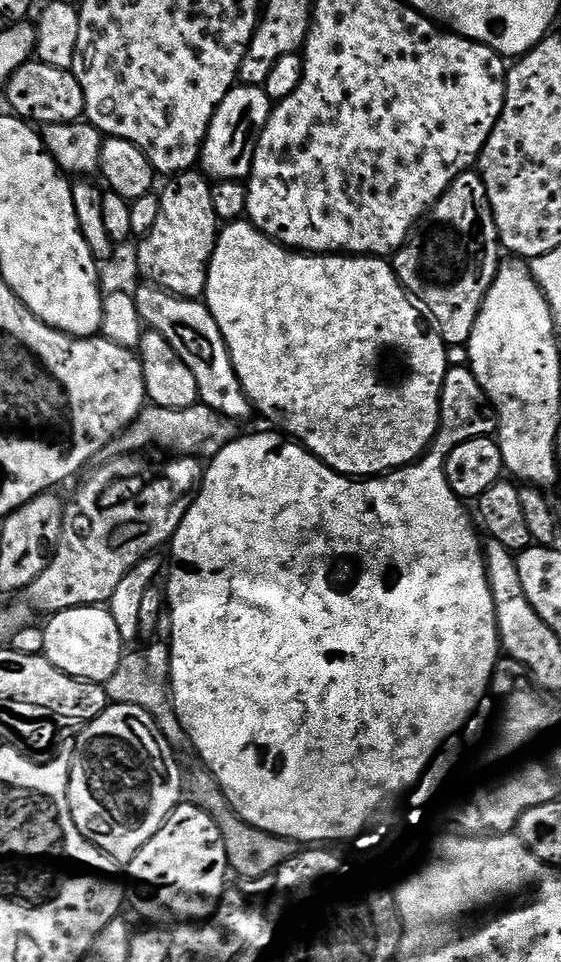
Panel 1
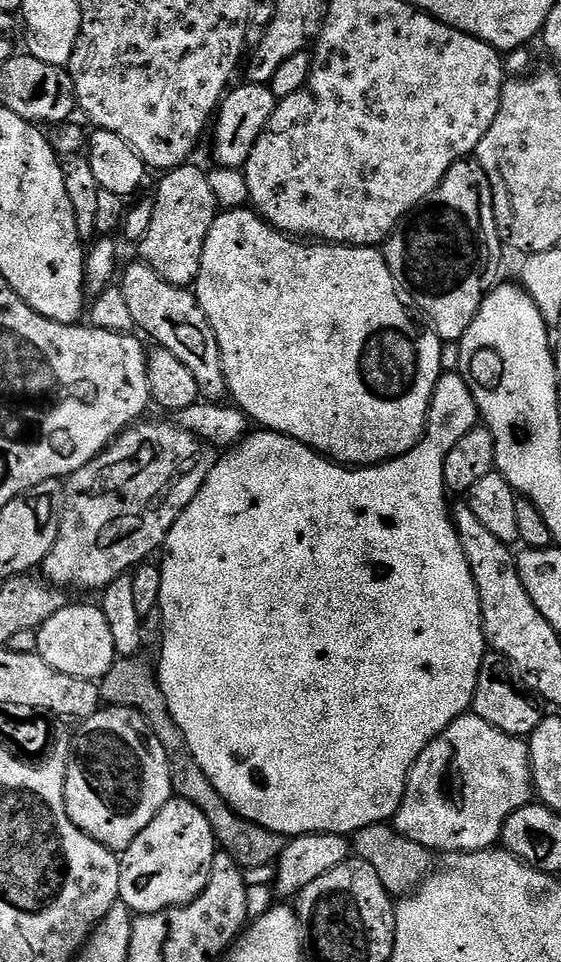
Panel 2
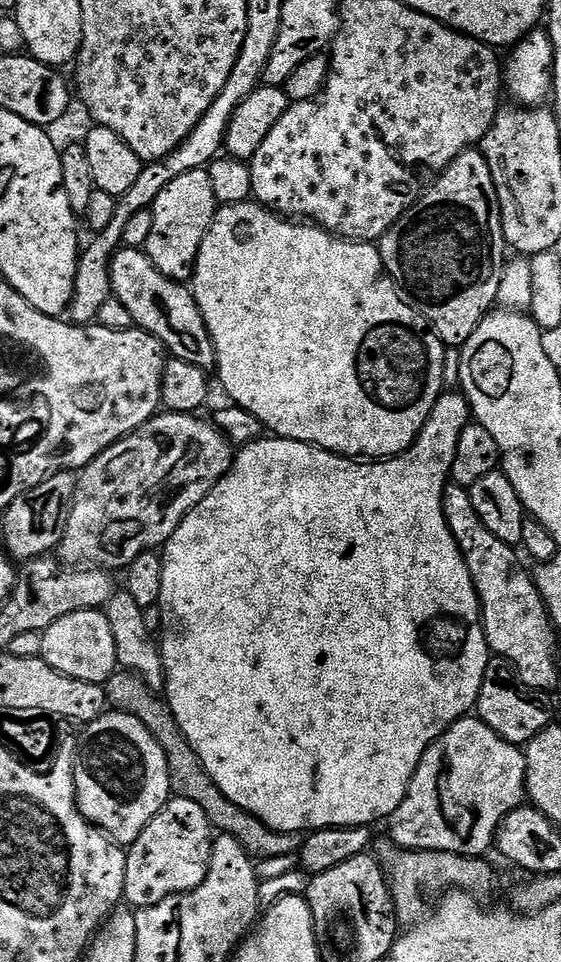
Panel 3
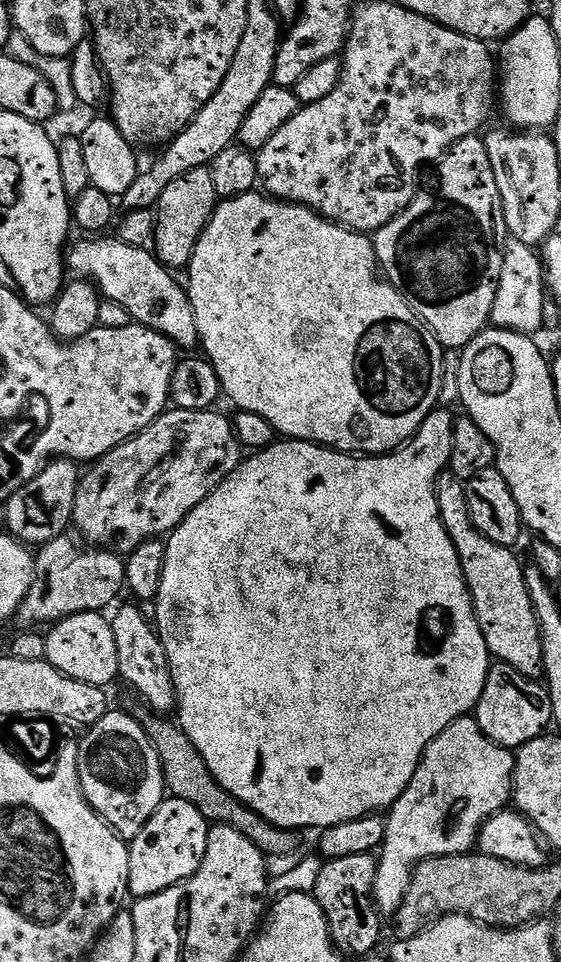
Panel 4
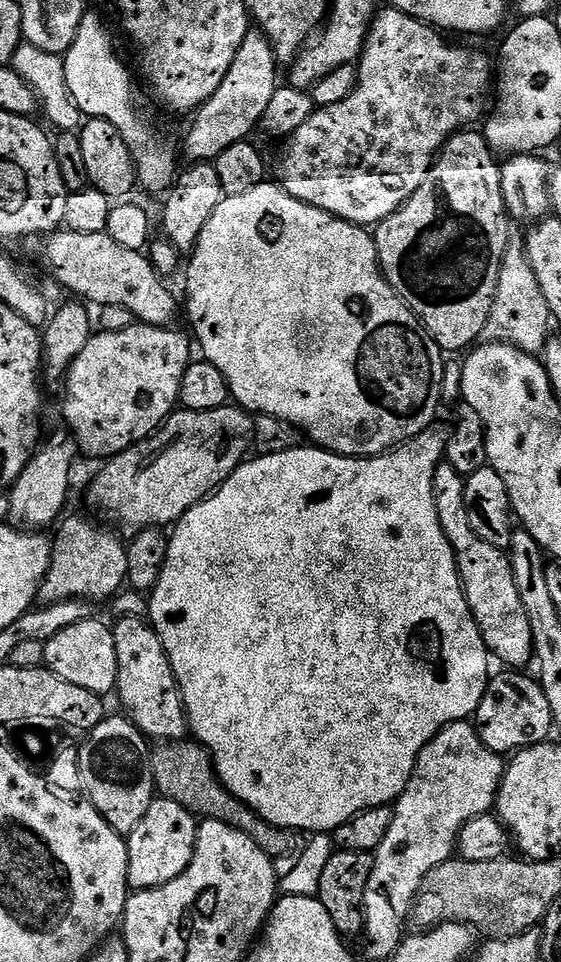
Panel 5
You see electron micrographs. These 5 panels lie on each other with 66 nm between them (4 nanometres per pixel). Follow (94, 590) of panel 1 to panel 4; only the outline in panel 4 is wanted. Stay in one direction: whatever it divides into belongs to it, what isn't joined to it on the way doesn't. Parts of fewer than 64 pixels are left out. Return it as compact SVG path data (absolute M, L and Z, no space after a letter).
M178 407L165 410L149 428L142 430L137 436L133 436L131 440L127 440L125 444L119 444L114 450L110 450L105 456L101 456L99 460L95 461L95 463L89 467L92 469L90 469L89 472L85 471L83 473L80 483L76 486L76 505L72 511L74 528L77 528L75 531L79 533L91 547L111 550L117 554L133 552L135 548L142 546L142 542L164 538L171 534L171 532L173 532L173 530L177 528L177 526L180 525L183 520L240 465L240 463L242 463L242 455L240 456L240 452L242 453L242 445L236 436L235 423L233 423L229 417L227 420L222 413L216 411L217 410L199 412L198 410L182 410Z

